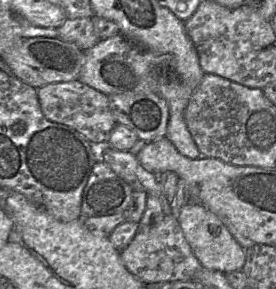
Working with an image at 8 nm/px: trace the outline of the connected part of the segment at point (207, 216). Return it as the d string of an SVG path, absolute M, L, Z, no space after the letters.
M197 204L183 207L177 218L186 241L201 266L221 273L242 271L246 261L246 249L231 235L223 222L207 207Z

